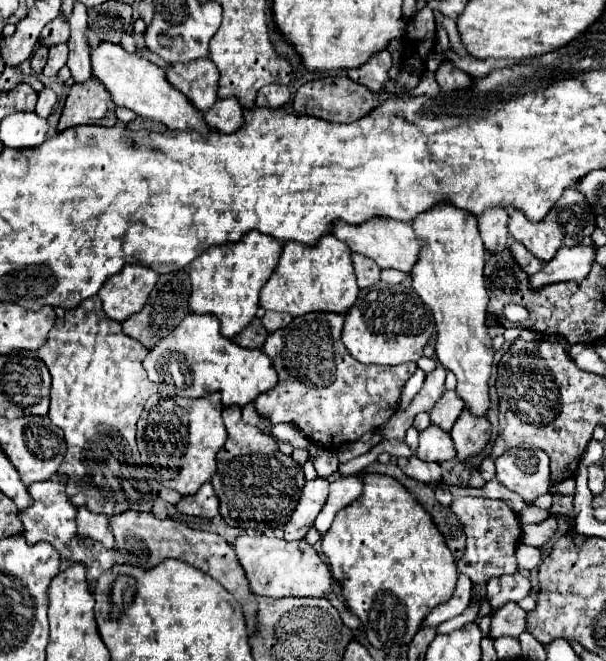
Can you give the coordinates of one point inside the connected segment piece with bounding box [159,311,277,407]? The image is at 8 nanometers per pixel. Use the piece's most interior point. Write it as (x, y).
(217, 364)

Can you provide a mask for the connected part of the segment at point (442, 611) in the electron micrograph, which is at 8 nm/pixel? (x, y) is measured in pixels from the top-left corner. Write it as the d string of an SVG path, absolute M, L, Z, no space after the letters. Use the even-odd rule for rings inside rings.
M459 575L459 579L457 579L457 589L455 589L453 597L451 597L449 601L437 605L437 607L423 619L421 629L425 629L425 627L437 627L437 625L441 625L443 621L447 621L447 619L451 619L451 617L461 615L461 613L467 609L469 601L471 601L471 581L469 581L467 575Z

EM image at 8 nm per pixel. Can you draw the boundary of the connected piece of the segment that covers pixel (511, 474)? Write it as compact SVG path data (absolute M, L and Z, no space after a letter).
M513 447L495 461L497 481L509 491L515 491L533 503L537 497L547 495L551 489L549 479L549 455L537 447Z

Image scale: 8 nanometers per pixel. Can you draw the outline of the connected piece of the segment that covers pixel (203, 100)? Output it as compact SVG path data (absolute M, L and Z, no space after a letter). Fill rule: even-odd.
M211 59L169 65L167 81L185 95L189 95L189 101L201 111L209 111L213 103L219 101L217 95L219 71Z

